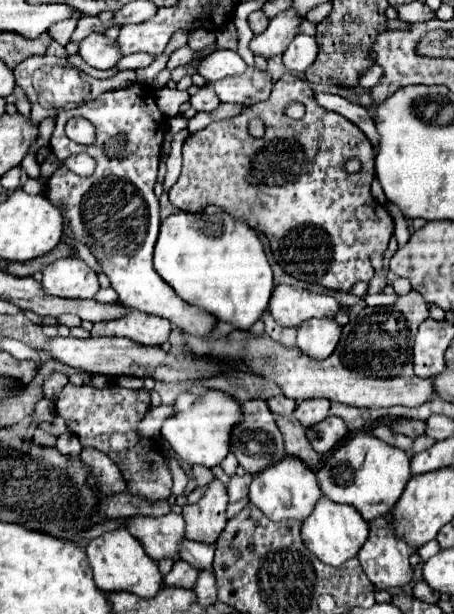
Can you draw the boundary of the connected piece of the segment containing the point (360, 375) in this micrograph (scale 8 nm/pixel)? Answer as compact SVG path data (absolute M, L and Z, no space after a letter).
M416 290L398 296L392 306L366 306L344 326L338 348L324 360L314 360L302 354L298 348L284 348L268 336L250 336L242 330L220 340L206 340L190 334L184 334L184 338L186 346L194 354L228 356L234 364L238 358L238 364L246 364L256 376L274 380L284 390L284 396L296 402L308 398L328 398L356 408L416 408L436 396L434 380L422 380L414 376L412 370L414 334L426 318L430 318L428 304Z

